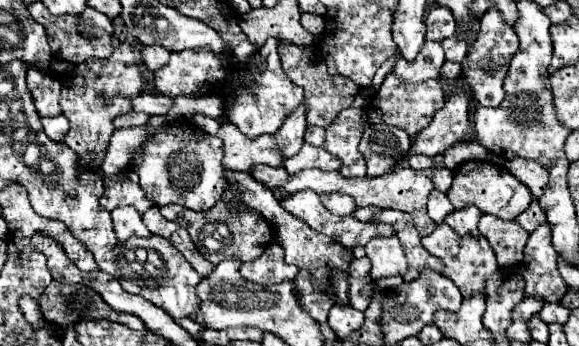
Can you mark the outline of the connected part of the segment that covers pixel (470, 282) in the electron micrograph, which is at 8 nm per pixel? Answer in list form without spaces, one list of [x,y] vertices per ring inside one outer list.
[[[444,223],[438,225],[432,235],[422,237],[422,245],[428,253],[432,253],[434,257],[438,257],[444,263],[444,275],[456,283],[462,297],[466,297],[466,299],[472,295],[472,291],[484,293],[486,275],[494,273],[498,269],[498,263],[496,263],[496,257],[494,257],[494,251],[492,251],[488,239],[484,239],[482,235],[480,237],[462,237]]]

